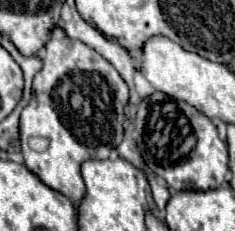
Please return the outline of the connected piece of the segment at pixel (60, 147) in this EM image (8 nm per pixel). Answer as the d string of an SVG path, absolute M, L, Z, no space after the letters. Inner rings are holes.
M51 39L45 47L43 69L33 81L33 99L21 113L21 153L25 165L35 173L47 187L63 193L73 205L79 205L85 199L85 183L81 177L81 165L87 159L107 159L113 149L123 141L123 123L125 107L129 103L129 87L115 71L115 67L105 61L95 49L87 47L77 39ZM31 137L49 139L45 151L33 151L29 147Z

